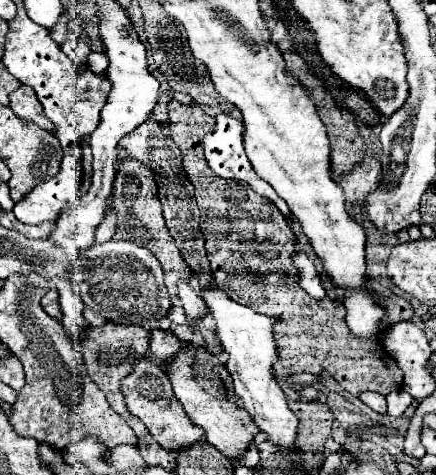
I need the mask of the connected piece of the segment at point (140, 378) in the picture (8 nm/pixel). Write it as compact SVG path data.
M152 357L142 359L134 367L132 375L128 375L122 381L122 393L126 399L128 411L132 415L136 415L148 427L154 441L160 443L166 451L178 453L178 449L190 447L190 445L198 443L200 439L204 439L204 429L200 429L198 425L192 425L192 421L188 421L188 415L184 413L180 401L172 393L172 385L168 381L168 375L164 373L164 365L154 361Z

